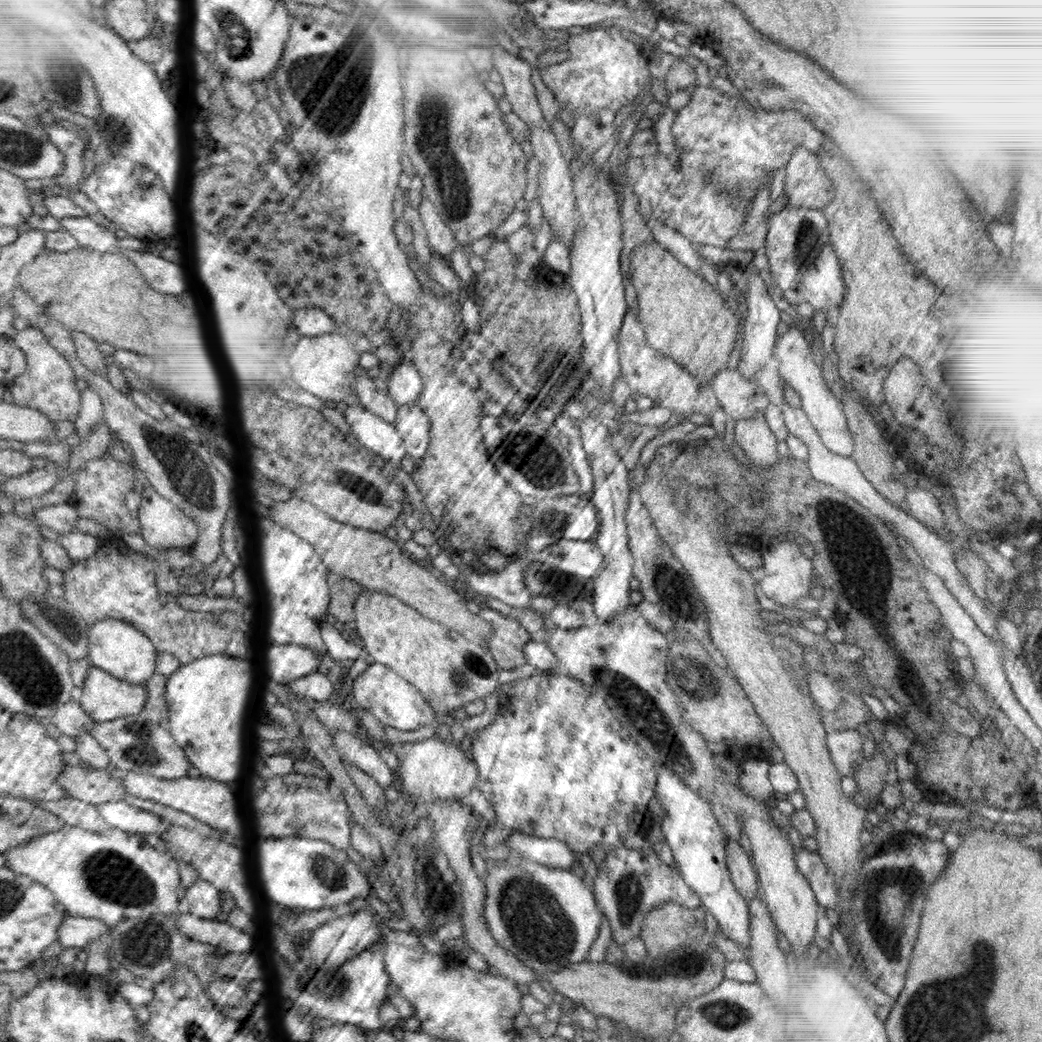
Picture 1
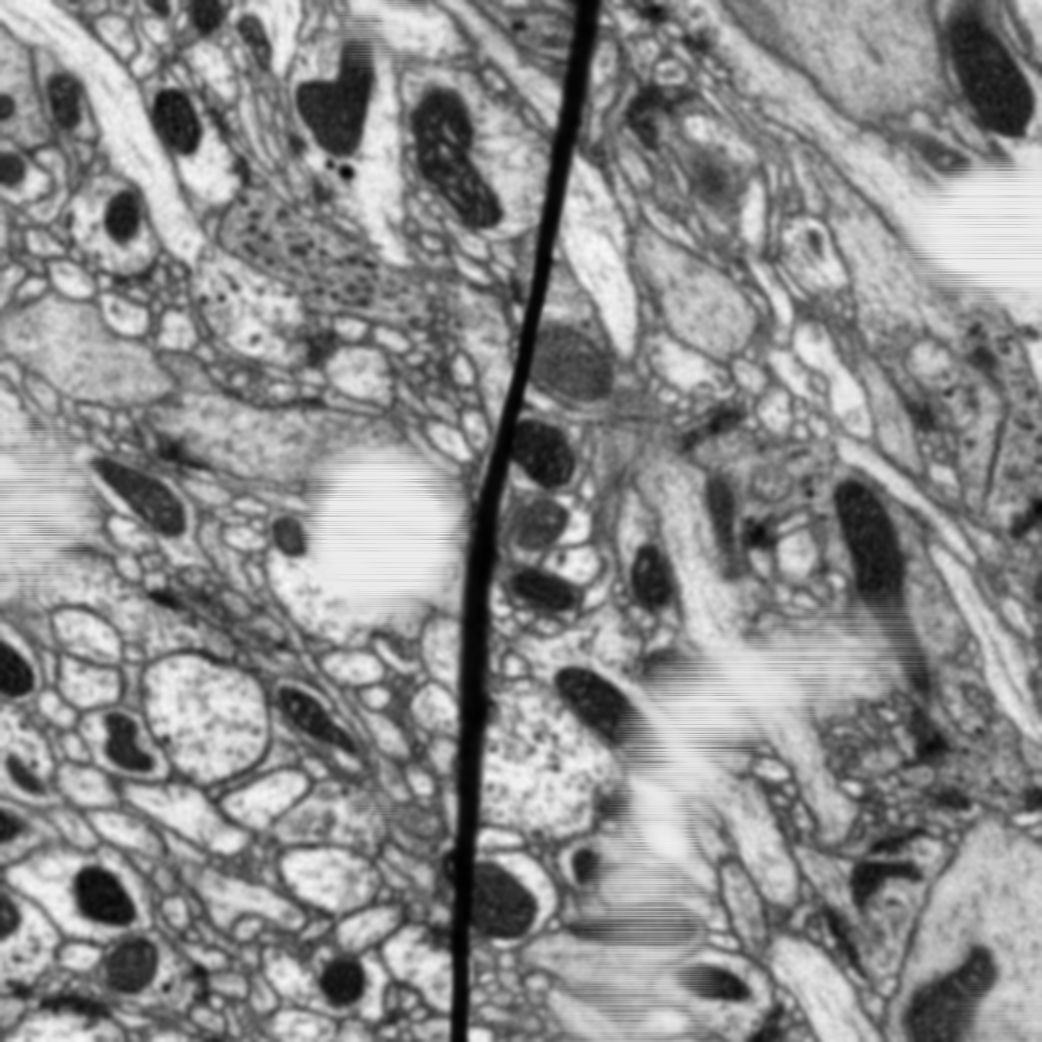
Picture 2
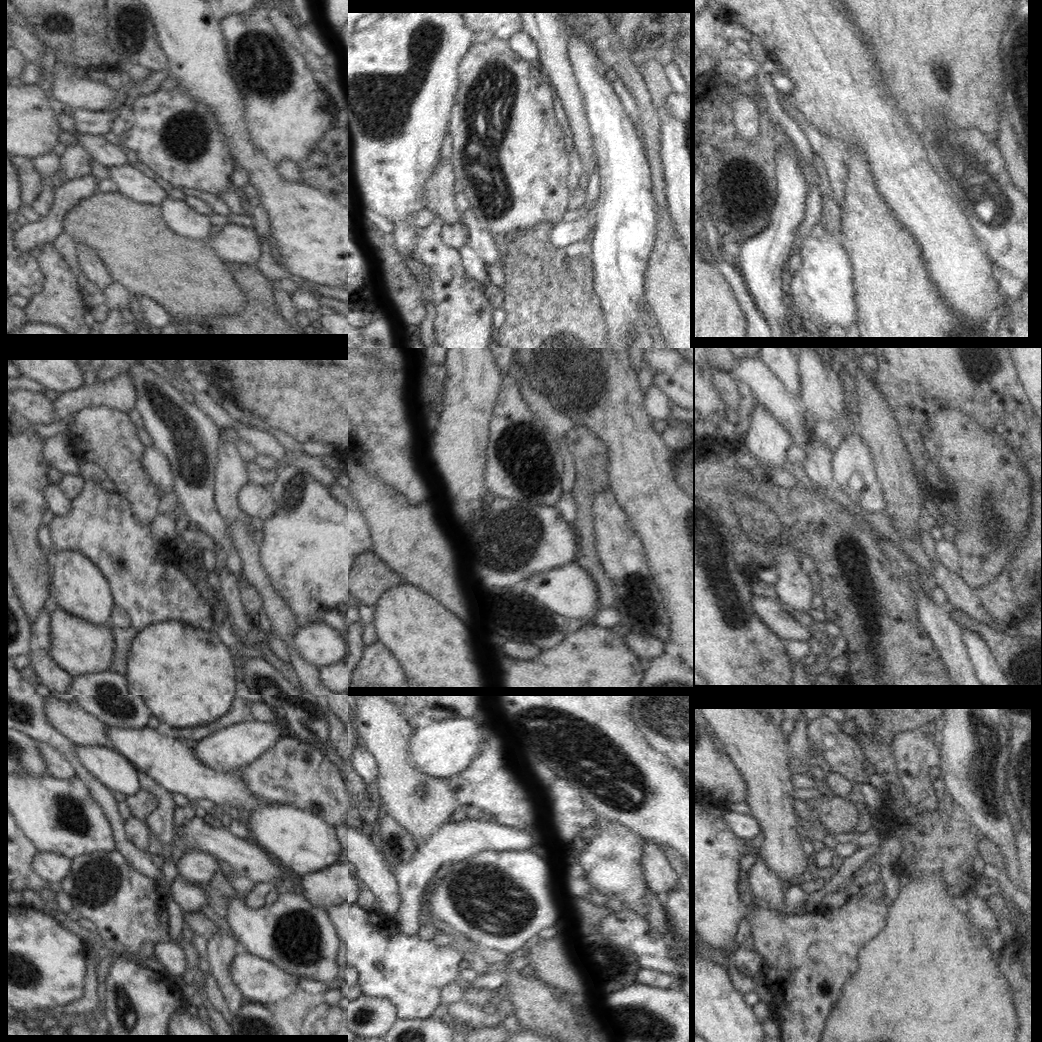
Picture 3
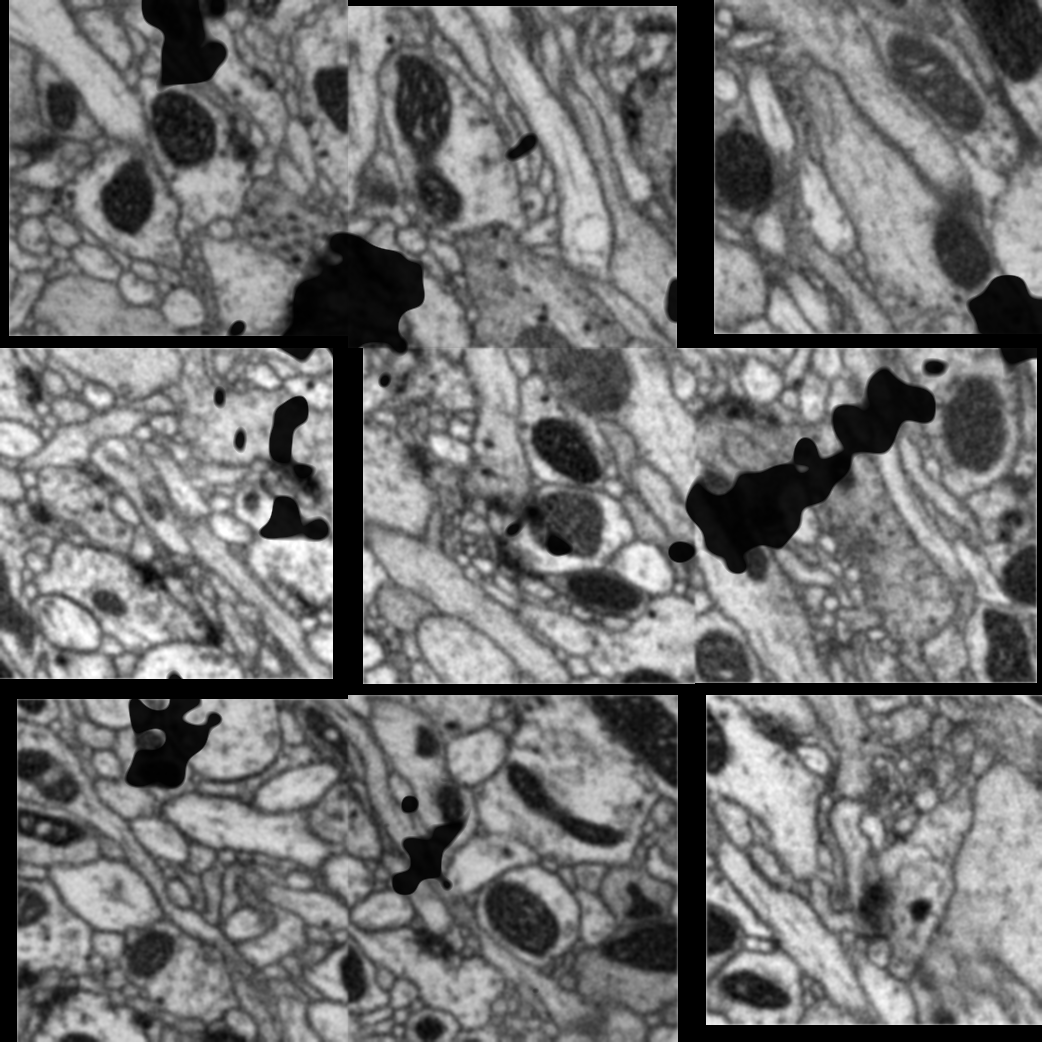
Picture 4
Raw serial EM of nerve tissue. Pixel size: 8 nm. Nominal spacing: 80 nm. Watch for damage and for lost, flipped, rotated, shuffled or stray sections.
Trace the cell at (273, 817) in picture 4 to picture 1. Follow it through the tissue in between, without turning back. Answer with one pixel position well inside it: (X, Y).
(209, 800)

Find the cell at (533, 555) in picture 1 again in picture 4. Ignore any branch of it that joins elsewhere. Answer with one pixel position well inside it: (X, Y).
(643, 565)

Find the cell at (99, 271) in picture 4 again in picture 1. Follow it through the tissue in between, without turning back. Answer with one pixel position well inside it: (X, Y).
(90, 236)

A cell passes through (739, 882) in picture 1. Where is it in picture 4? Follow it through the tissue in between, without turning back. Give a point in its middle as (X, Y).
(733, 819)

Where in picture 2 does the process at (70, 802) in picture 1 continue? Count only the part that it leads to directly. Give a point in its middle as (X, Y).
(75, 830)

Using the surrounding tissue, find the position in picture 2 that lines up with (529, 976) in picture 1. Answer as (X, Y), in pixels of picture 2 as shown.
(482, 950)

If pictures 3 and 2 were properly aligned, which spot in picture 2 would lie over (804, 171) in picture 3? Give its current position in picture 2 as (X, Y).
(762, 154)

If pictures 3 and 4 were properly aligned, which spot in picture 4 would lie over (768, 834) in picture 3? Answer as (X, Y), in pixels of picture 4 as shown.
(837, 763)

